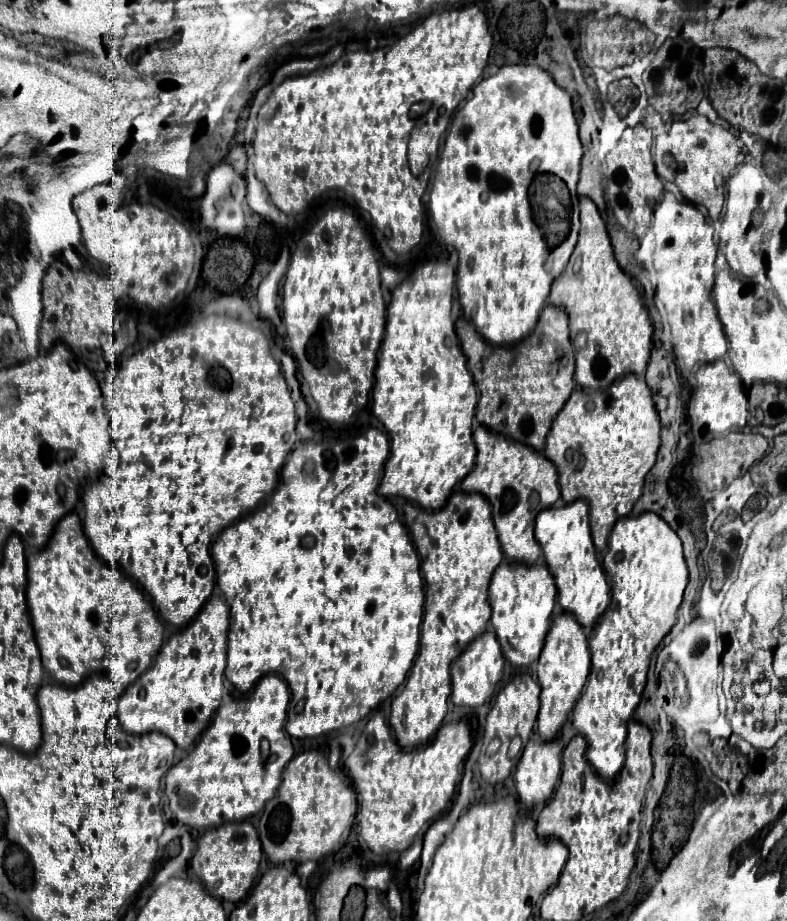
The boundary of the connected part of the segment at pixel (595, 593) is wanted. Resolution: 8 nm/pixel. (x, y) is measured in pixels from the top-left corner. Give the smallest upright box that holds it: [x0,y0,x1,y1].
[536,498,610,628]

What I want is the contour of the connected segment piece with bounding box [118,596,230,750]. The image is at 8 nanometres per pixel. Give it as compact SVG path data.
M210 596L208 602L202 606L202 610L196 614L194 620L190 620L184 628L180 628L176 634L172 634L156 654L152 668L148 668L142 676L138 676L120 696L118 700L118 720L126 732L132 734L146 734L146 732L164 732L174 740L174 744L182 750L192 748L200 732L208 726L208 720L216 712L222 700L224 684L224 668L226 668L226 636L230 626L230 608L224 598Z

